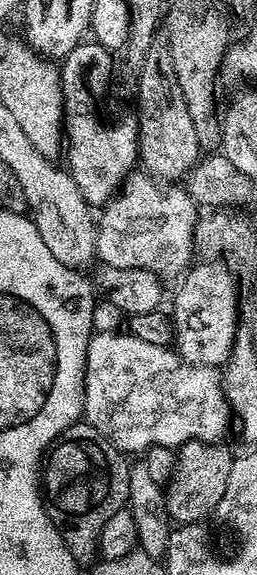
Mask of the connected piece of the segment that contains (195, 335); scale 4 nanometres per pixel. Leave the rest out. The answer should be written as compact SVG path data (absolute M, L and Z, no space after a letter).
M195 264L177 282L179 285L174 293L174 313L172 312L172 345L187 365L221 367L231 357L234 340L240 329L238 289L234 286L229 271L220 267L221 264L200 264L202 265Z

